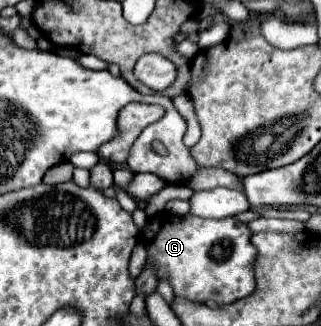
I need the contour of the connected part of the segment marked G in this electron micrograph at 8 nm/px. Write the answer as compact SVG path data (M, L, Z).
M159 213L151 217L141 231L141 243L147 249L147 263L155 267L157 279L167 279L173 287L177 297L185 297L195 303L205 301L217 301L221 305L235 303L243 297L249 297L255 291L255 275L253 275L253 263L257 257L257 249L251 243L251 231L247 223L241 223L235 217L227 219L203 219L197 215L171 215L171 213Z

